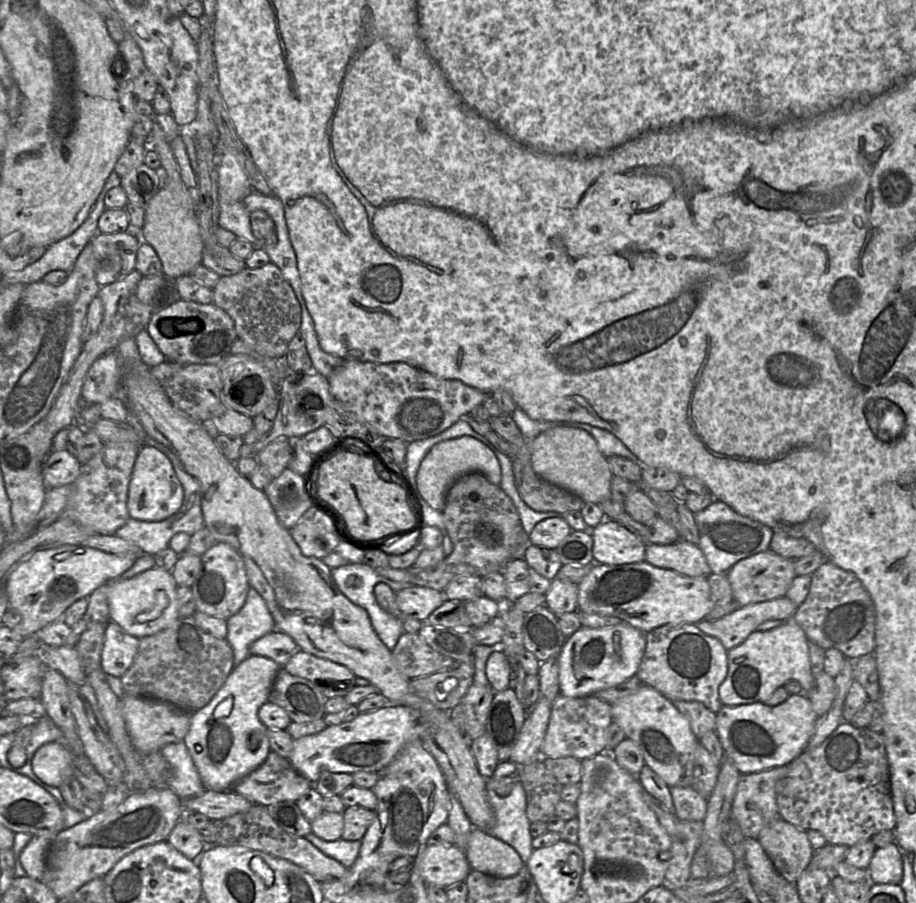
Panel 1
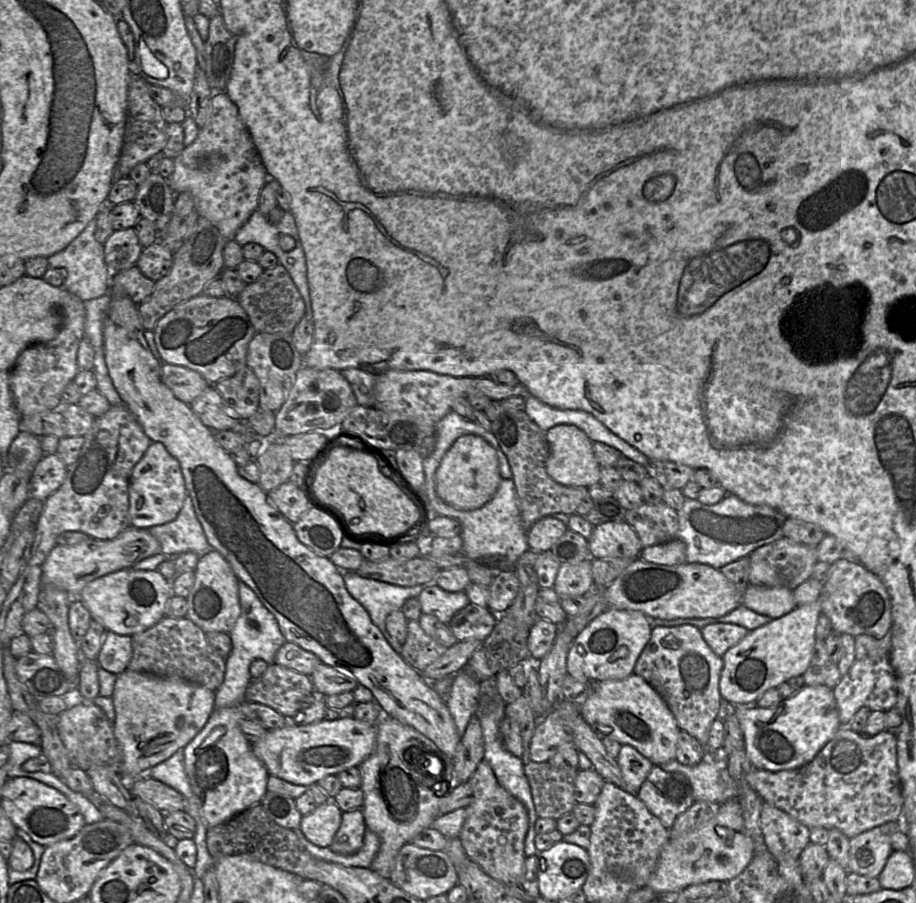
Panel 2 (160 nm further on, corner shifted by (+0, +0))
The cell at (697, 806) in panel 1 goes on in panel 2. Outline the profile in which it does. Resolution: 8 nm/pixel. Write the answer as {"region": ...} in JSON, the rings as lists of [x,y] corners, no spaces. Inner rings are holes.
{"region":[[[706,750],[703,760],[694,766],[683,765],[676,759],[673,759],[661,764],[660,767],[667,772],[684,774],[691,784],[695,802],[709,801],[723,804],[728,799],[736,798],[738,800],[738,787],[728,772],[727,756],[724,756],[722,753]]]}

